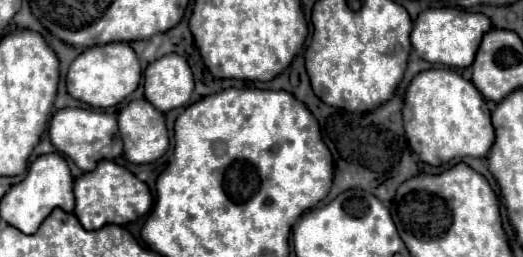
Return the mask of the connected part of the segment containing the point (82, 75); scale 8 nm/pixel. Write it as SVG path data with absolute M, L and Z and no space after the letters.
M111 42L87 48L73 60L67 74L67 92L93 108L109 108L125 100L131 92L135 92L139 82L141 66L133 48L127 42Z

